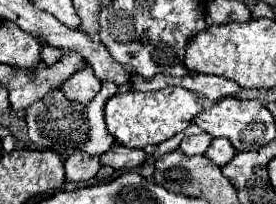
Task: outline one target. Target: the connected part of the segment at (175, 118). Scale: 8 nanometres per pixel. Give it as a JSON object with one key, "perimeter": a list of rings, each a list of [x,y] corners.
{"perimeter":[[[166,87],[160,91],[146,91],[146,93],[124,89],[106,101],[104,111],[108,131],[116,137],[120,145],[144,149],[148,145],[158,145],[174,137],[176,133],[184,131],[192,123],[192,119],[202,111],[202,105],[204,99],[200,95],[182,87]]]}

